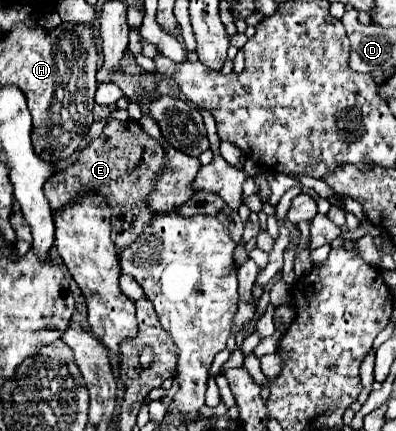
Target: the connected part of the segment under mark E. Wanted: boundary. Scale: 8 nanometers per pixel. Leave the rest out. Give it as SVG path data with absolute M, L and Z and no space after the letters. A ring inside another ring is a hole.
M111 119L103 133L93 139L83 151L79 151L77 159L55 171L53 177L43 185L43 193L51 205L51 209L63 209L63 205L71 203L75 195L87 191L99 191L107 197L113 217L113 241L119 249L127 249L141 233L143 227L149 225L153 213L147 207L145 197L153 189L159 171L163 169L165 153L155 139L151 139L137 121L115 121ZM133 177L137 181L133 183Z

